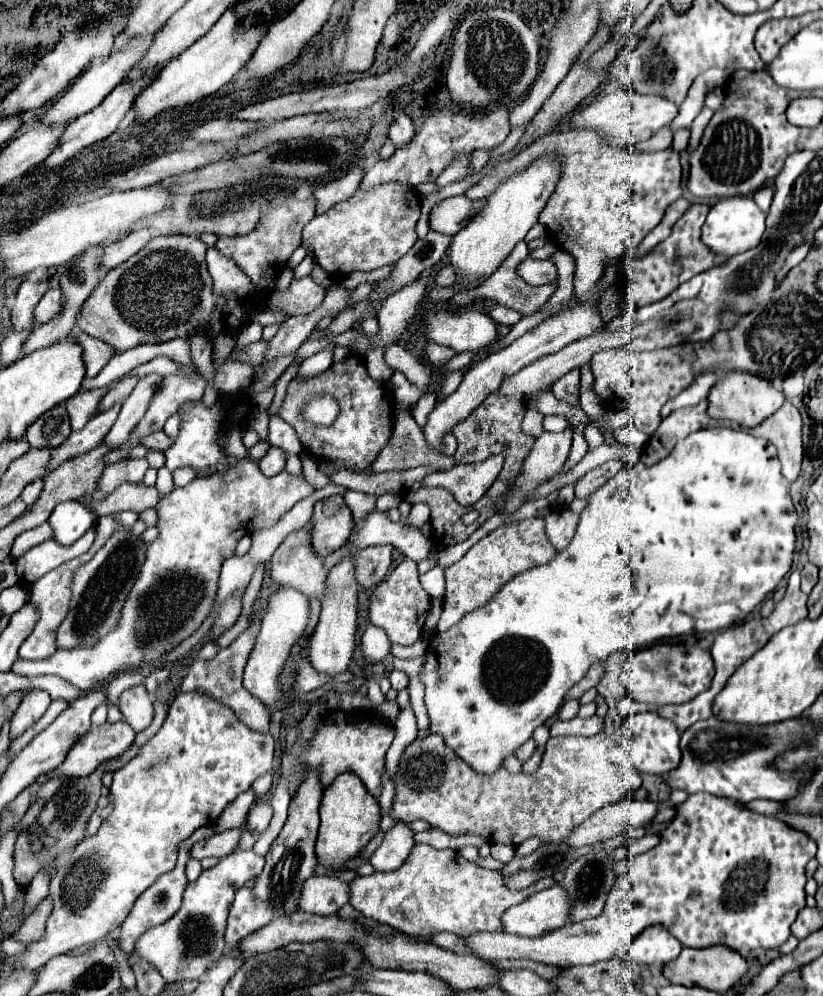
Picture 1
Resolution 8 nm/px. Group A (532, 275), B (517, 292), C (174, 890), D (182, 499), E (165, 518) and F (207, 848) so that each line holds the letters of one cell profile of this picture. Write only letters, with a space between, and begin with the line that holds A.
A
B
C
D E
F

